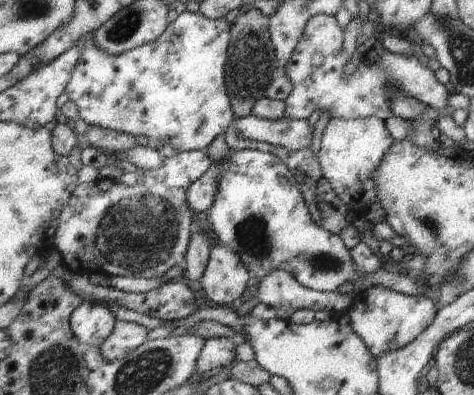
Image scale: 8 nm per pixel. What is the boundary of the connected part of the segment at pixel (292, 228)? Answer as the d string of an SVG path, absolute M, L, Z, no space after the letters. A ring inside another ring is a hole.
M229 150L227 161L229 166L225 170L221 170L221 174L218 176L218 189L214 206L206 210L203 217L199 217L198 220L207 223L207 225L210 224L211 232L213 231L218 239L217 244L227 246L229 250L239 254L239 258L242 259L243 264L253 276L253 281L259 280L261 282L263 278L274 273L275 270L287 270L300 284L317 292L333 292L333 290L338 290L337 288L342 284L349 282L353 286L355 294L367 290L371 286L381 286L408 296L428 295L430 293L425 291L419 280L411 280L397 271L387 272L377 268L375 272L359 274L353 268L350 250L345 248L340 238L323 230L323 228L319 228L311 220L302 188L298 179L295 178L294 171L274 154L261 152L261 150Z

